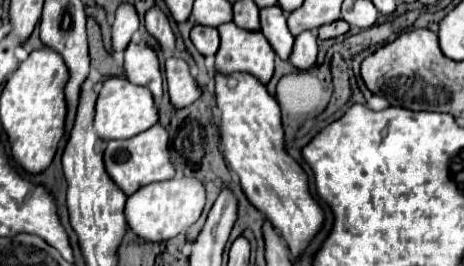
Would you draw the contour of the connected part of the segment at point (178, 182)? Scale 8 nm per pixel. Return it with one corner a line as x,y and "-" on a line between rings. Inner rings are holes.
177,173
168,182
148,184
144,188
140,188
138,192
134,192
132,196
128,196
124,216
126,216
128,228
138,238
144,238
144,240
150,240
150,242
170,240
170,238
186,232
200,218
204,202
206,202
204,186
202,186
200,180
182,178
181,176

